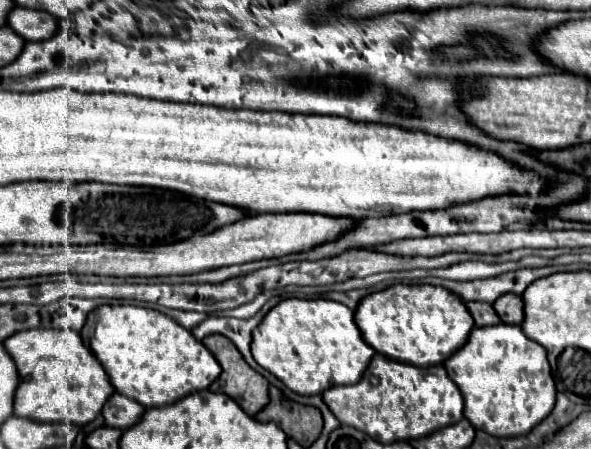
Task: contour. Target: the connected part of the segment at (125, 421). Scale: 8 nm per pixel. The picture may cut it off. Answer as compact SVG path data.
M113 393L109 397L109 401L105 403L105 407L103 407L105 425L115 427L115 429L127 429L127 427L131 427L133 423L137 423L141 419L143 411L145 411L145 407L139 405L137 401L129 399L125 395Z

